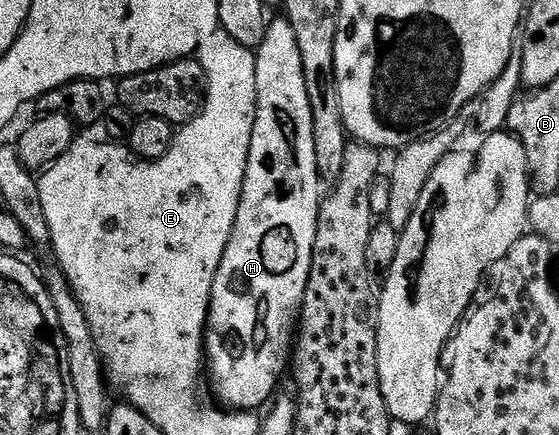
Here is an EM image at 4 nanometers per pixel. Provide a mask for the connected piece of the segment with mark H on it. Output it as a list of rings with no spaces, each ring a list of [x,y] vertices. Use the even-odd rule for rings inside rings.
[[[287,17],[271,19],[264,33],[264,38],[255,47],[256,55],[256,119],[254,132],[250,140],[250,156],[246,160],[246,176],[242,196],[238,204],[238,216],[234,220],[234,228],[230,232],[230,240],[226,244],[226,252],[222,252],[222,264],[218,264],[218,272],[214,276],[214,288],[209,300],[208,326],[204,330],[204,357],[206,359],[206,378],[212,381],[212,390],[216,393],[215,401],[221,407],[233,411],[259,411],[259,406],[269,401],[277,393],[276,385],[280,377],[285,377],[290,366],[290,355],[294,349],[294,331],[298,326],[300,306],[304,302],[306,284],[310,276],[310,260],[314,252],[314,236],[318,228],[318,216],[322,201],[322,183],[318,164],[314,160],[314,116],[310,112],[310,96],[306,96],[306,76],[302,72],[302,54],[298,52],[298,36],[294,36],[294,28]]]

